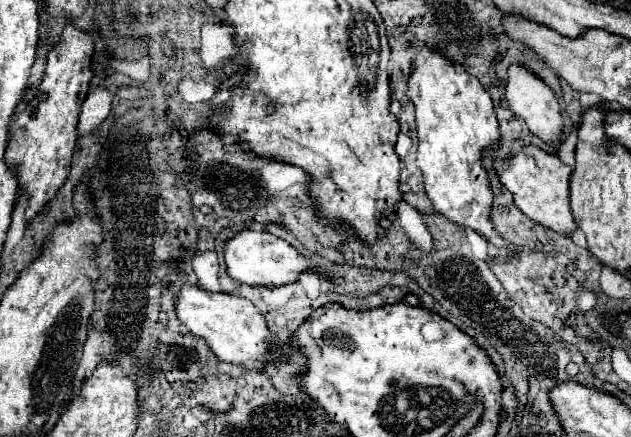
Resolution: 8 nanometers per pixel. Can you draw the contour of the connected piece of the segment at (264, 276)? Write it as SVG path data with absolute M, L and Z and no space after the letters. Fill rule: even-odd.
M243 230L237 232L231 240L225 244L225 262L227 272L231 278L251 284L251 286L285 286L297 282L299 274L303 272L315 272L323 278L327 274L321 266L317 266L313 260L301 256L297 248L293 248L289 242L269 234L269 232L255 232L255 230Z

